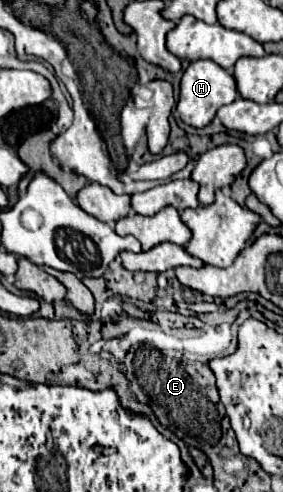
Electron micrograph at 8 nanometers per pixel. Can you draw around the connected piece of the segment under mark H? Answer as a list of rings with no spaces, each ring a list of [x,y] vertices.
[[[199,59],[199,61],[193,61],[181,77],[181,93],[177,101],[177,111],[183,123],[191,127],[207,127],[213,121],[217,109],[227,103],[233,103],[235,99],[237,99],[237,85],[235,85],[233,75],[229,75],[223,67],[219,67],[211,59]]]

